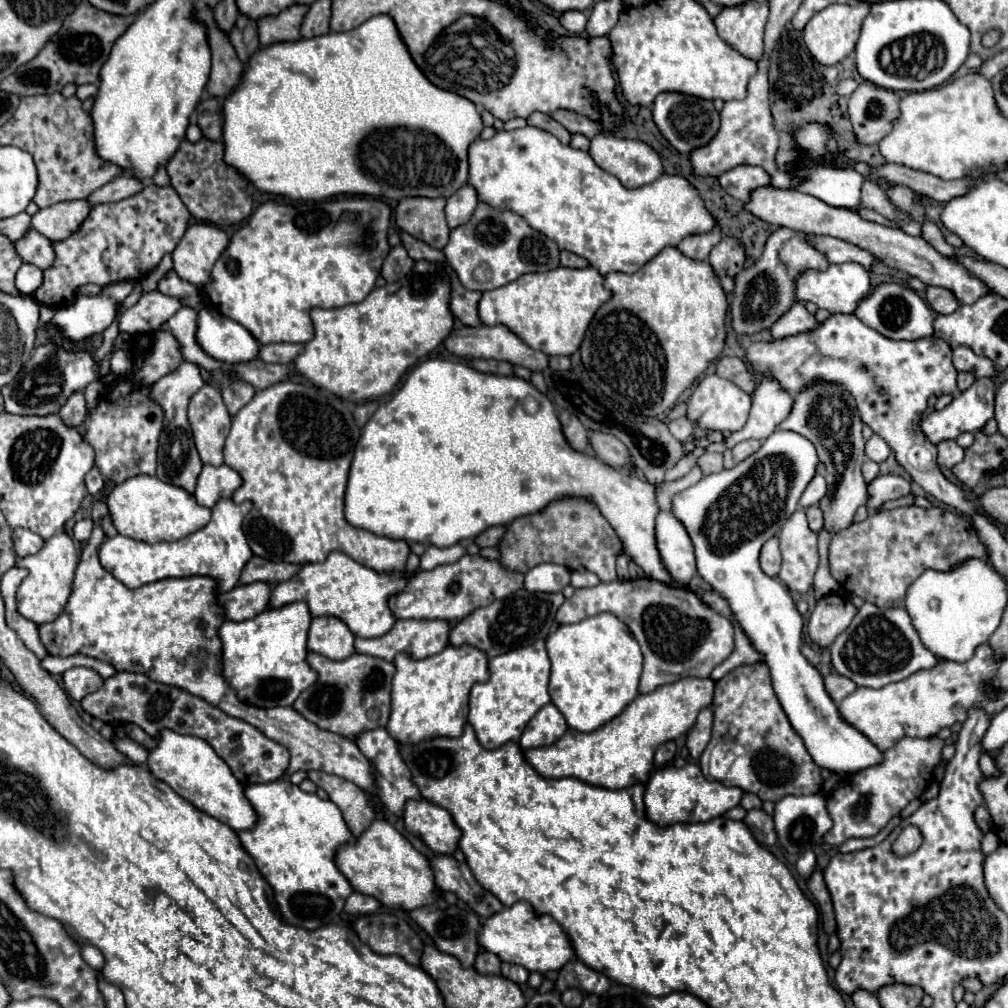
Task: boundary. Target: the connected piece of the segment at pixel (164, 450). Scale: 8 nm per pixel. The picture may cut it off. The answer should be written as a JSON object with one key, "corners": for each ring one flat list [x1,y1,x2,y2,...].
{"corners":[[184,361,176,371,164,375,160,381,156,381,150,387,150,397,160,405,164,411,164,431,160,433,160,447,158,447,158,479,178,485,186,489,188,493,194,493,196,479,202,469,202,461,196,453,194,441,192,441,192,429,186,419,186,407,190,397,204,385,204,379,200,377,200,369,194,363]]}

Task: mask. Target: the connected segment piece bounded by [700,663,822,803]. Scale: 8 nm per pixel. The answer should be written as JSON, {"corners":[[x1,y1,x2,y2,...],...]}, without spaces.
{"corners":[[764,663,742,665,716,681,714,691,714,727,712,741,700,757,700,769,708,775,708,757,718,743,738,743,746,749,746,755,732,767,724,785,734,785,746,793,758,795,762,801,780,801,786,795,808,795,822,789,820,769,808,755,802,739,792,729,786,713,782,711,778,697,772,689,770,671]]}

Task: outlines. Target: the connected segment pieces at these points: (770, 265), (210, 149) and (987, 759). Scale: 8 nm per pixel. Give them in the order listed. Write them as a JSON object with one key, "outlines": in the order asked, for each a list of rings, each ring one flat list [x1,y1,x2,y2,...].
{"outlines":[[[786,227,774,231,768,237,760,259,756,259,750,267,742,269,734,277,730,315,736,339,742,341,748,335,770,329,796,303,796,279,800,277,800,273,808,269,824,271,828,269,828,265,830,263,826,261,826,257,820,251,816,251,810,243,806,243,800,231,792,231]],[[202,139,198,143,182,141,176,155,168,161,166,169,172,179,172,187,180,195,196,221,212,223,216,227,242,223,252,213,252,199,246,191,244,177,230,165,224,163,224,145,220,141]],[[982,753,980,757,980,769,986,777,992,777,992,775,998,775,998,767,994,763,994,759,988,755,988,753]]]}

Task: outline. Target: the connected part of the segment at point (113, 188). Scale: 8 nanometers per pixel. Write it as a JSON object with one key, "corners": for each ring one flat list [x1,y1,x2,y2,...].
{"corners":[[120,173,120,177,116,177,116,179,112,179,110,183,102,185,100,189,96,189,96,193,90,193,86,201,88,201,90,205,112,203,112,201,120,201,120,199,132,197,132,195,140,193,142,189,144,189,144,185,142,185,138,179]]}

